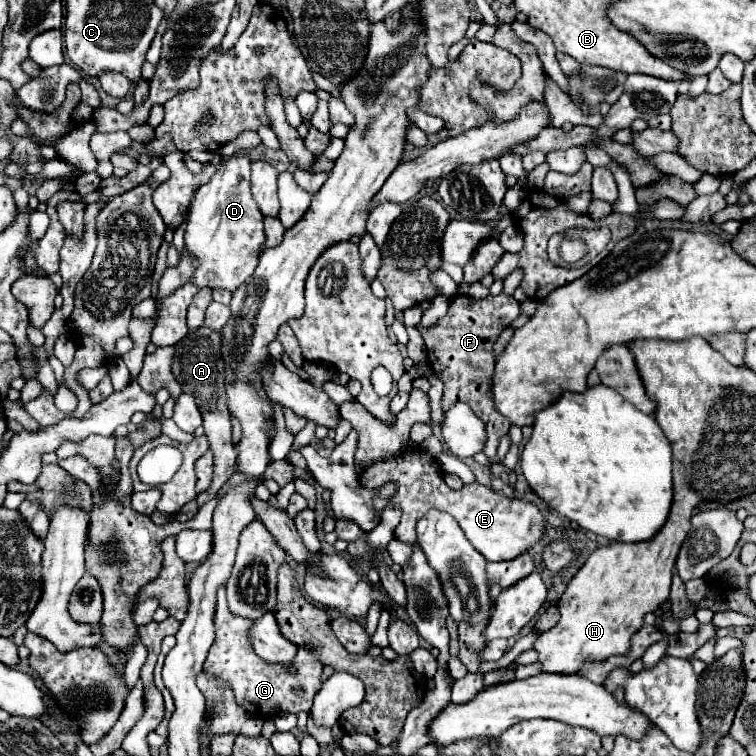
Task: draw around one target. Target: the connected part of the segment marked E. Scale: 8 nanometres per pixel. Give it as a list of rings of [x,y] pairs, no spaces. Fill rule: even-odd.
[[[422,448],[418,452],[402,452],[396,458],[382,460],[366,468],[360,476],[360,484],[368,490],[382,488],[384,484],[394,484],[396,494],[390,496],[386,502],[374,502],[374,506],[382,512],[388,504],[400,504],[402,506],[402,522],[396,528],[396,538],[400,542],[412,544],[416,540],[416,522],[430,510],[438,508],[444,512],[450,512],[460,528],[464,530],[470,544],[488,560],[488,562],[504,562],[514,560],[520,554],[526,554],[530,548],[534,548],[542,534],[546,532],[546,520],[540,514],[538,506],[520,498],[510,498],[500,492],[494,492],[488,486],[482,486],[478,482],[472,482],[470,488],[452,490],[442,480],[442,470],[436,464],[436,460],[426,454]]]

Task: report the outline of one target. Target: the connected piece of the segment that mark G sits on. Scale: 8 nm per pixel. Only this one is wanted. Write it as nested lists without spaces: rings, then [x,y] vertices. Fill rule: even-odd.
[[[218,588],[218,602],[216,602],[216,614],[214,614],[214,626],[216,626],[216,640],[208,652],[204,670],[210,674],[216,674],[222,682],[230,684],[236,696],[238,706],[242,706],[246,712],[254,716],[274,718],[284,712],[308,712],[312,708],[314,694],[320,690],[320,674],[322,674],[322,662],[314,654],[312,648],[300,648],[298,650],[298,672],[290,676],[288,672],[282,672],[282,668],[270,668],[270,664],[262,664],[258,660],[258,654],[252,648],[252,642],[248,640],[248,628],[252,628],[250,620],[238,618],[228,610],[226,604],[226,588]],[[300,688],[300,694],[294,694],[294,690]]]

